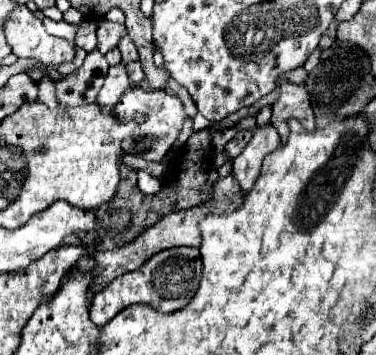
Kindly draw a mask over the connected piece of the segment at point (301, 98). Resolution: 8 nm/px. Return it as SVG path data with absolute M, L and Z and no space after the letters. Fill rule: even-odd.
M282 79L280 97L272 105L272 125L280 133L282 143L288 139L288 119L298 119L308 131L314 131L314 113L308 91L304 85L294 85Z

